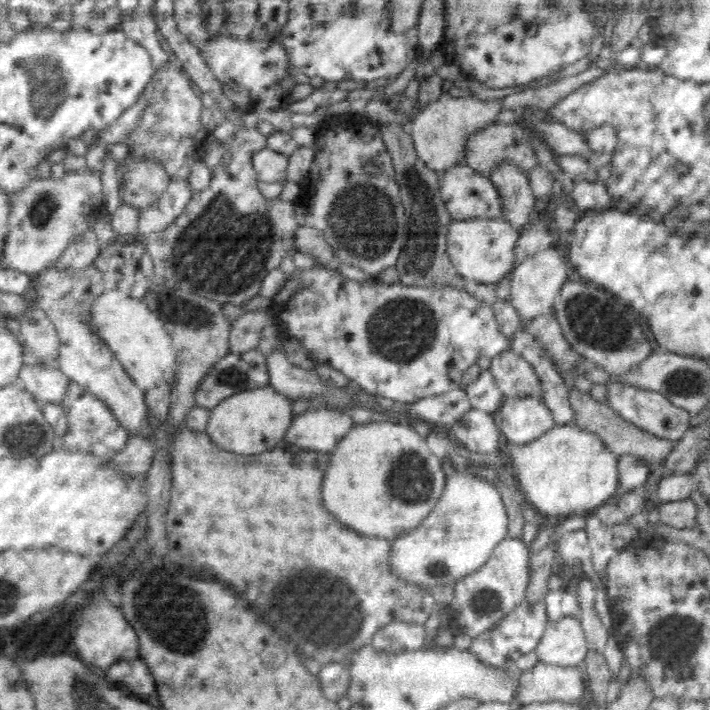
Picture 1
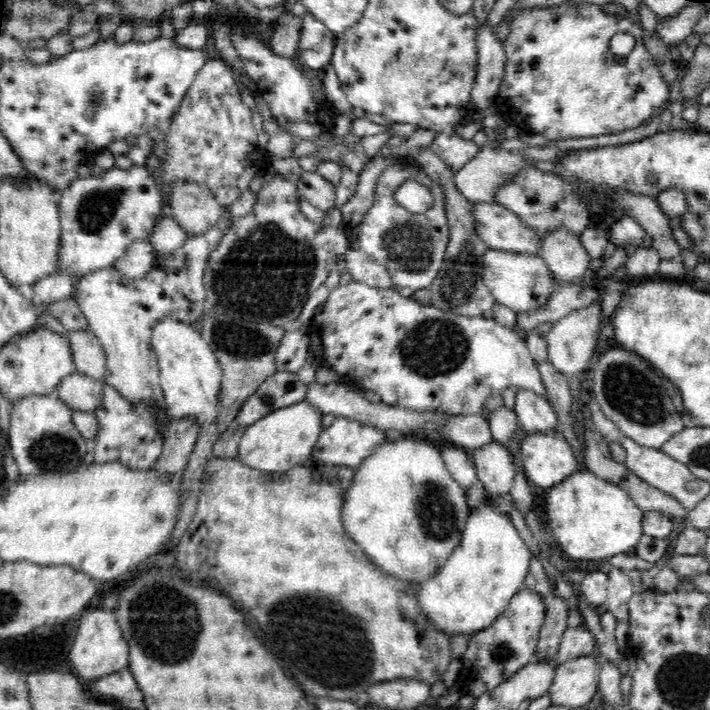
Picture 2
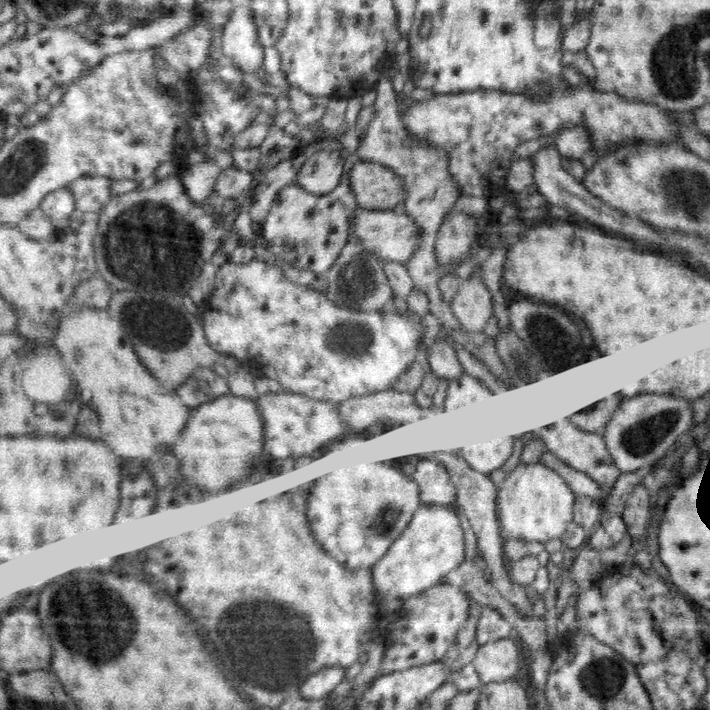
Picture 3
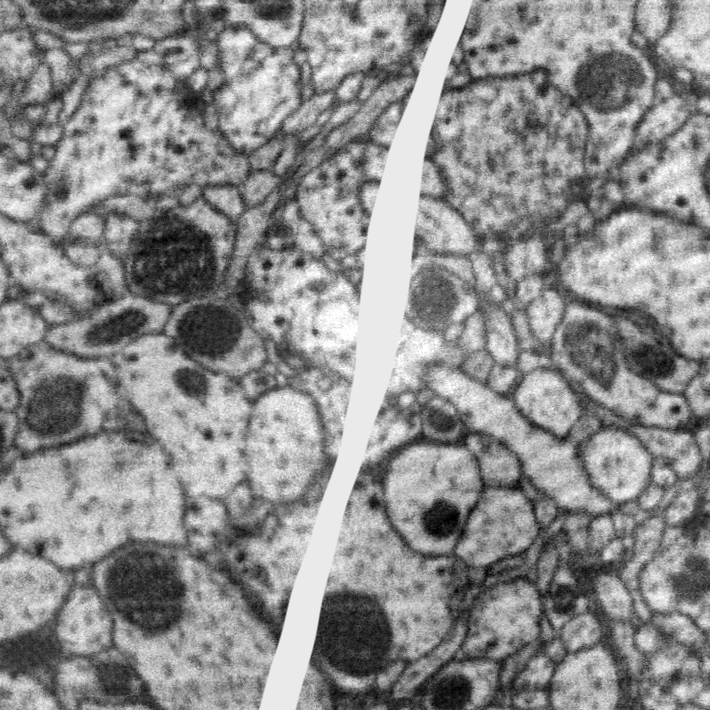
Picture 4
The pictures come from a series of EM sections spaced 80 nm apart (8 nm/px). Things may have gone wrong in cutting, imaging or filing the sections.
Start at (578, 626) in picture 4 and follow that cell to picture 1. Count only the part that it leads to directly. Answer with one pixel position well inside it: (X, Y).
(565, 644)

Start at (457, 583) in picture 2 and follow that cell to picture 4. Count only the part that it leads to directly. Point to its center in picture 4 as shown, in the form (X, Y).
(503, 524)

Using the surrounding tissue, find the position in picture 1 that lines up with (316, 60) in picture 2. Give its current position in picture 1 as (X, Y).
(268, 34)

